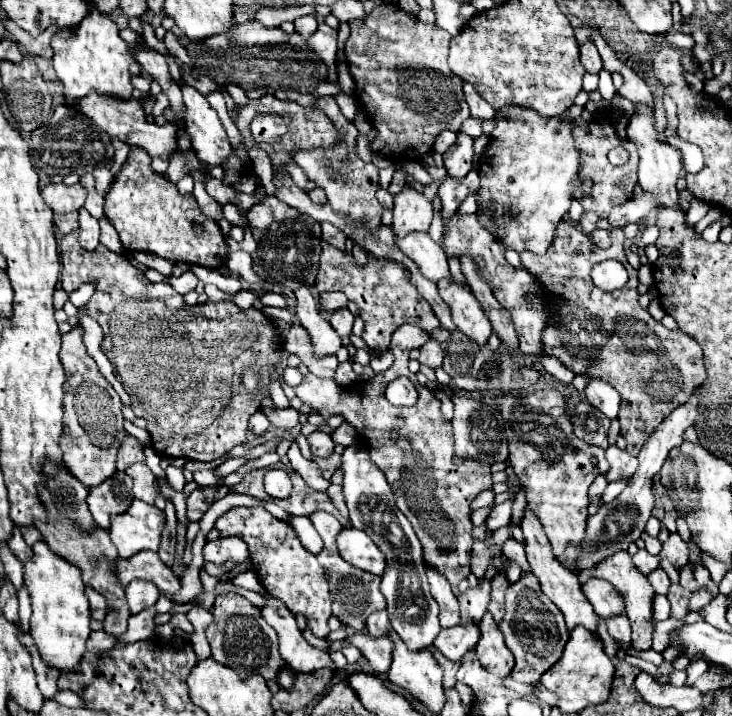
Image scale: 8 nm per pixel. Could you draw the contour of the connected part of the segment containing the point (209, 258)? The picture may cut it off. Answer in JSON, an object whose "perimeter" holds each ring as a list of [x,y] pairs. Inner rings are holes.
{"perimeter":[[[131,146],[127,162],[105,196],[105,216],[115,226],[127,252],[149,252],[173,264],[199,264],[213,270],[227,262],[227,244],[219,226],[201,214],[193,194],[179,194],[175,184],[165,176],[155,174],[151,170],[149,154],[137,146]],[[193,224],[203,226],[203,236],[193,232]]]}

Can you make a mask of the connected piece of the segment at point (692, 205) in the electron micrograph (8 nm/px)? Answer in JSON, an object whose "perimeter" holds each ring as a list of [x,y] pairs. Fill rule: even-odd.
{"perimeter":[[[691,200],[689,202],[689,210],[687,210],[687,226],[694,226],[707,214],[709,206],[705,202],[699,202],[699,200]]]}

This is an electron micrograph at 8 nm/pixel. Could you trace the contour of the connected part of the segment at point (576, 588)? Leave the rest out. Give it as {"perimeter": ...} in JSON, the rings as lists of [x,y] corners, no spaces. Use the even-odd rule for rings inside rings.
{"perimeter":[[[525,508],[525,518],[521,522],[521,530],[525,534],[525,550],[527,550],[527,560],[531,564],[531,570],[539,578],[543,594],[547,598],[551,598],[551,602],[563,612],[565,622],[567,622],[567,628],[573,630],[575,626],[583,626],[589,632],[593,632],[593,636],[599,638],[599,632],[597,632],[599,618],[597,618],[593,606],[589,606],[589,600],[585,598],[581,586],[579,586],[577,574],[573,574],[571,570],[563,568],[561,564],[557,564],[557,560],[553,558],[553,552],[551,552],[551,544],[549,544],[545,532],[543,532],[543,526],[541,526],[541,522],[537,522],[537,518],[533,516],[533,512],[529,508]]]}

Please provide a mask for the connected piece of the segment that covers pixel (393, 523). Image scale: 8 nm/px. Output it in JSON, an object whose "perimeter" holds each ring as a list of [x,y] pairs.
{"perimeter":[[[349,446],[341,454],[341,472],[343,472],[343,494],[347,500],[351,524],[357,530],[363,530],[387,556],[387,570],[383,574],[381,592],[387,598],[387,614],[393,630],[401,636],[409,650],[417,652],[429,648],[439,634],[439,606],[429,594],[429,584],[423,566],[423,550],[417,534],[413,532],[409,520],[395,504],[393,490],[385,474],[371,462],[365,448]]]}

